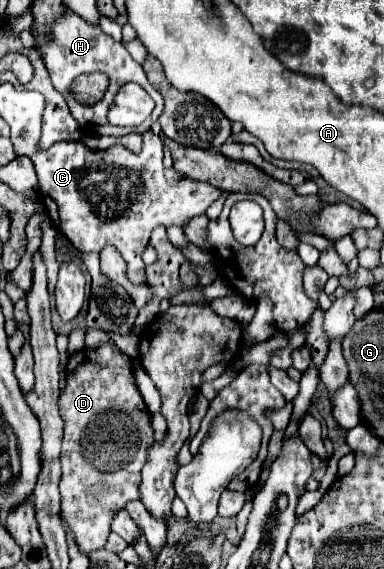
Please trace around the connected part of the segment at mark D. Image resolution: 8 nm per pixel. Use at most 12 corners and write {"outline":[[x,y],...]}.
{"outline":[[70,355],[62,519],[82,553],[140,499],[152,443],[134,365]]}

